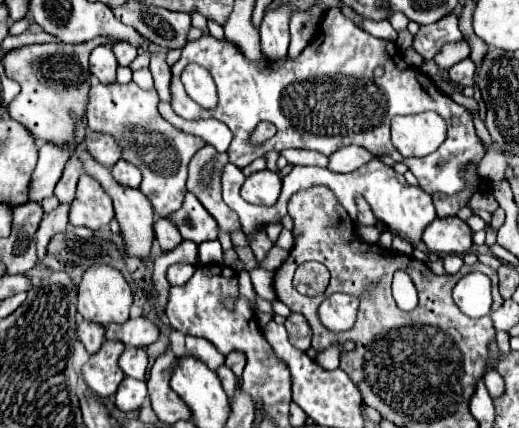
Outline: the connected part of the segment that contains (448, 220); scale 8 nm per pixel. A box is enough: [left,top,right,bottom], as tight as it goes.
[423,217,473,255]

